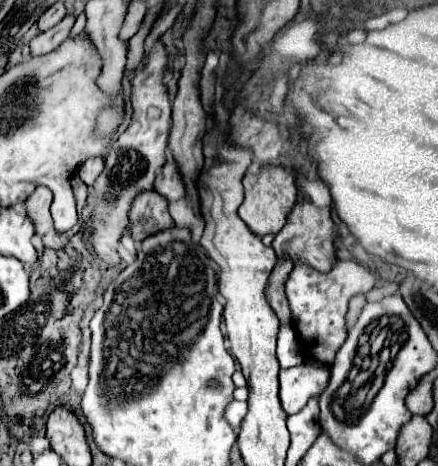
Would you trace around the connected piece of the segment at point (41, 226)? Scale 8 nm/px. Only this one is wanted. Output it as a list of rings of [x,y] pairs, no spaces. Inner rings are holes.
[[[38,187],[24,203],[26,205],[26,215],[32,219],[32,223],[36,227],[36,233],[42,237],[44,247],[62,249],[68,243],[68,239],[80,231],[80,223],[66,233],[56,233],[56,229],[52,225],[50,211],[48,211],[50,203],[52,203],[52,191],[46,189],[46,187]]]

